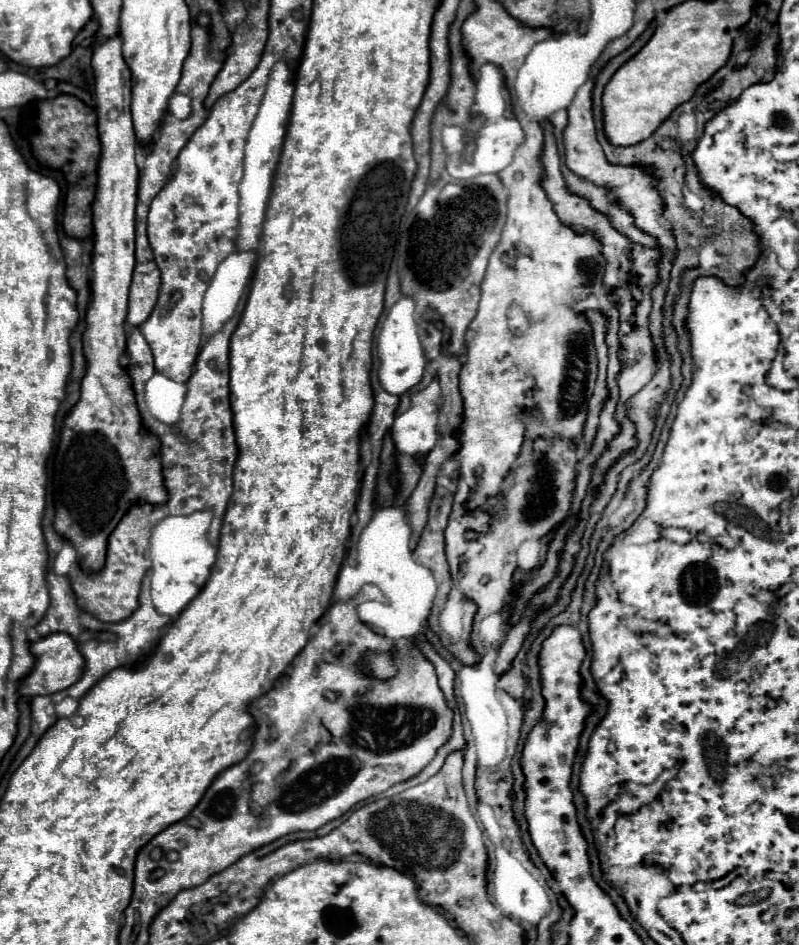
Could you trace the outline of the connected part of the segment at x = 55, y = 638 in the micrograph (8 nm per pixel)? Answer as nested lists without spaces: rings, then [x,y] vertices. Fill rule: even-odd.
[[[51,634],[39,638],[37,642],[31,642],[29,650],[35,656],[35,666],[19,684],[21,696],[39,696],[39,694],[53,694],[65,690],[79,680],[79,674],[83,674],[83,656],[79,654],[69,634]]]

